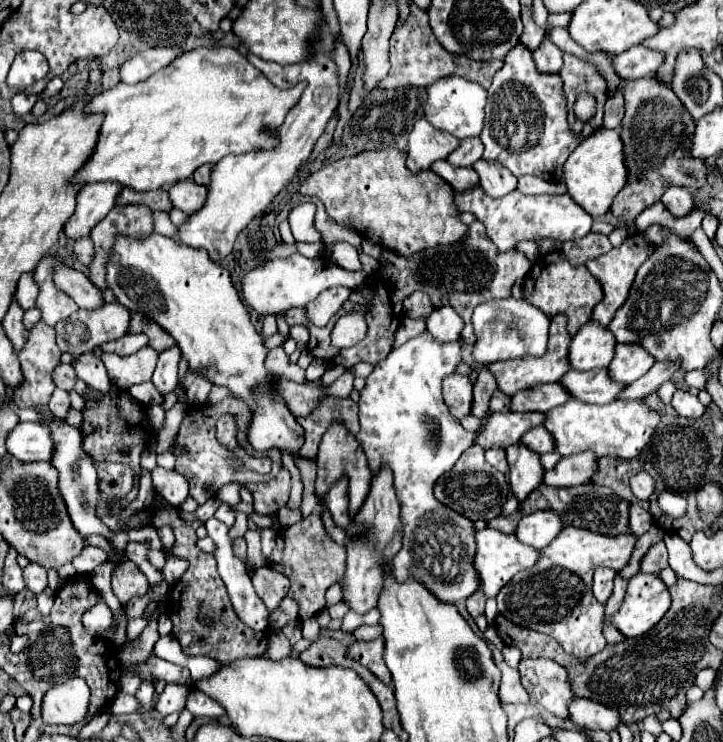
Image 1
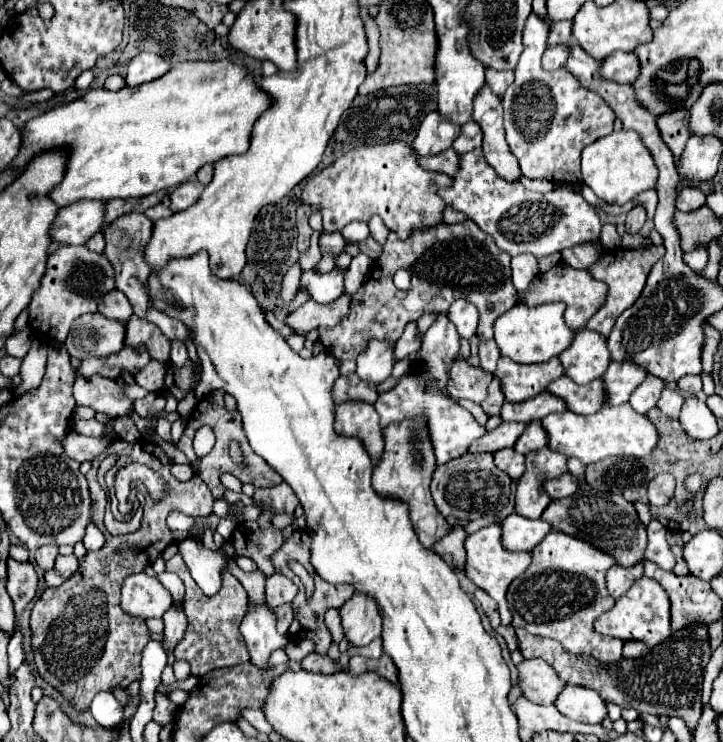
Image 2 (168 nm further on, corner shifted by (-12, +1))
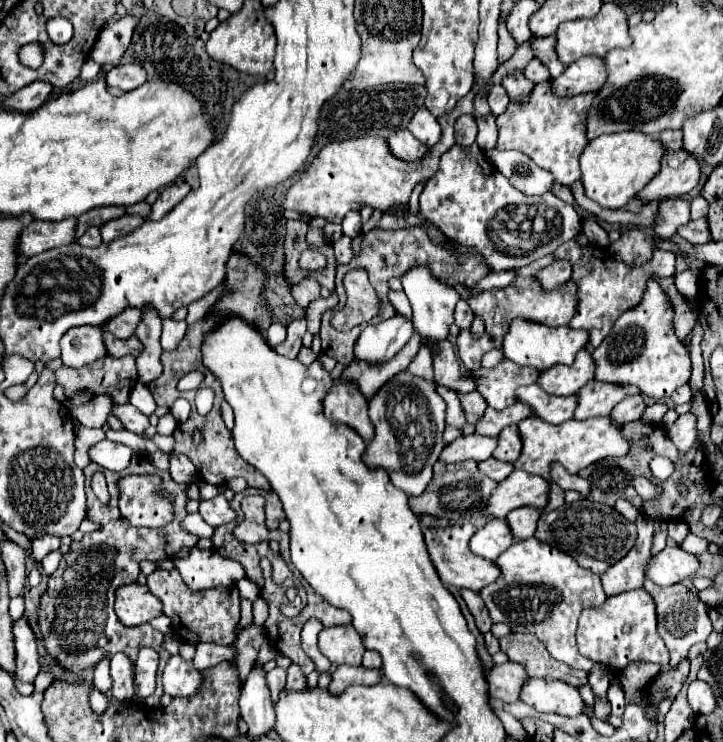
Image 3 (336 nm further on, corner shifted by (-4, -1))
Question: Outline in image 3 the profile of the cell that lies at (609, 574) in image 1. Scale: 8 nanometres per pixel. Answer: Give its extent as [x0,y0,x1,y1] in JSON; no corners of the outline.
[600,514,654,596]

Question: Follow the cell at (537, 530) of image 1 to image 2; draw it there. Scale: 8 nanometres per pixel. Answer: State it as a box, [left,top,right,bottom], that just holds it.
[502,514,550,552]

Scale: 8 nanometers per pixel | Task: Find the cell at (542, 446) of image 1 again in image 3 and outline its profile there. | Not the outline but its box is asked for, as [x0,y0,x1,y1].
[492,426,522,462]

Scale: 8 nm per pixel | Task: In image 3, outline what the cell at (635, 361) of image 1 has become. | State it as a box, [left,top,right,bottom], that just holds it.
[574,382,638,420]

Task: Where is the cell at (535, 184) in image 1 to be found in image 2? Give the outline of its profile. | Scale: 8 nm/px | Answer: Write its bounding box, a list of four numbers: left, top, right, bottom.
[520,176,554,194]

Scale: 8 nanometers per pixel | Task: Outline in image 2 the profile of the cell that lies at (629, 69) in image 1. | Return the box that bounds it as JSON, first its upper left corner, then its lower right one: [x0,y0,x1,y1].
[600,52,640,84]

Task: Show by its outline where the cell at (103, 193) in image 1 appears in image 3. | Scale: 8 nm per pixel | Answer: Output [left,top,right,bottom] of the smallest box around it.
[18,218,76,258]

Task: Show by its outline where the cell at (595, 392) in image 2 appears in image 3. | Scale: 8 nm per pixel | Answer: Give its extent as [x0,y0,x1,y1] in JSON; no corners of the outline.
[516,386,576,424]

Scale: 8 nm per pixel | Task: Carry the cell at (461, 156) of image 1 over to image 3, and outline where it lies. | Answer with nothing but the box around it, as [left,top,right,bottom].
[456,114,476,146]

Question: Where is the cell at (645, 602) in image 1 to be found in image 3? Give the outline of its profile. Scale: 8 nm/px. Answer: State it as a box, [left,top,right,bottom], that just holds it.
[576,588,668,672]

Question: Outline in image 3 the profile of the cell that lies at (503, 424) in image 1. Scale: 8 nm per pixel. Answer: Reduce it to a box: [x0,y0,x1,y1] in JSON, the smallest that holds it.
[442,434,496,462]

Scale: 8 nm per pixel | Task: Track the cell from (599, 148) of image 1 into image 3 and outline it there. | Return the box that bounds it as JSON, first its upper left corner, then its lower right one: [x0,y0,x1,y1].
[580,132,664,208]

